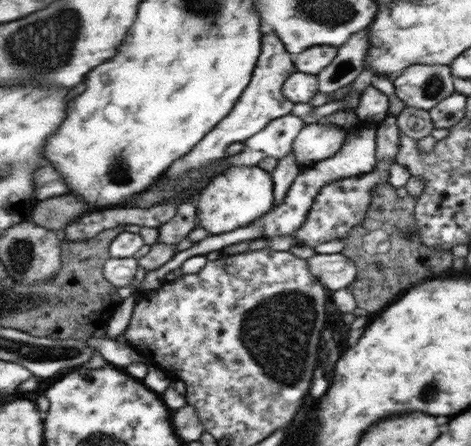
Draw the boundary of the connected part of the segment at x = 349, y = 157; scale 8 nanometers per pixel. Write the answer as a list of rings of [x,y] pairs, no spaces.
[[[367,125],[361,126],[360,131],[350,133],[337,154],[329,157],[327,160],[314,163],[307,171],[303,170],[299,172],[293,183],[287,188],[282,199],[283,201],[281,201],[275,209],[271,209],[270,212],[267,212],[264,216],[255,220],[253,222],[255,225],[249,225],[249,227],[245,225],[243,229],[235,229],[235,231],[231,231],[231,233],[211,234],[211,236],[207,236],[207,238],[195,242],[190,248],[177,251],[167,263],[155,269],[155,271],[150,271],[151,273],[148,273],[147,278],[143,281],[143,285],[141,285],[139,289],[135,289],[135,292],[142,292],[144,294],[149,291],[154,291],[164,282],[164,274],[177,269],[184,259],[193,257],[194,255],[206,255],[210,251],[219,251],[227,247],[227,245],[235,245],[235,243],[249,241],[249,239],[267,239],[269,237],[275,237],[275,235],[293,235],[295,231],[297,231],[297,228],[303,225],[305,216],[307,216],[307,212],[309,212],[309,208],[311,208],[314,195],[319,193],[321,187],[337,179],[341,180],[342,178],[357,176],[357,174],[370,173],[375,168],[377,163],[377,160],[375,160],[375,132],[375,125]]]

